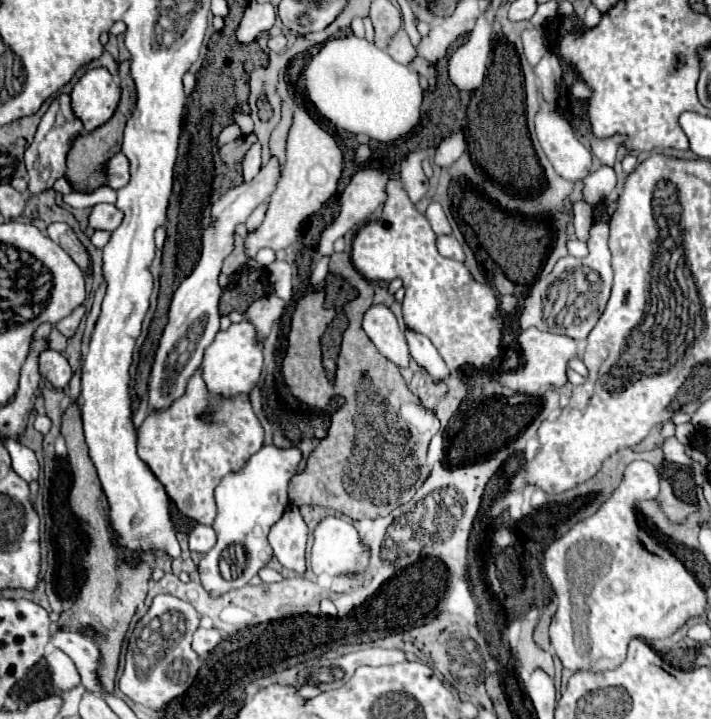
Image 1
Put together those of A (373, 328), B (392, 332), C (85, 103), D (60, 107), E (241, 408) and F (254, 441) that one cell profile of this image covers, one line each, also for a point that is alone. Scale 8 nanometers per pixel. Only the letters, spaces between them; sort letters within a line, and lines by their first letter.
A B
C
D
E F

